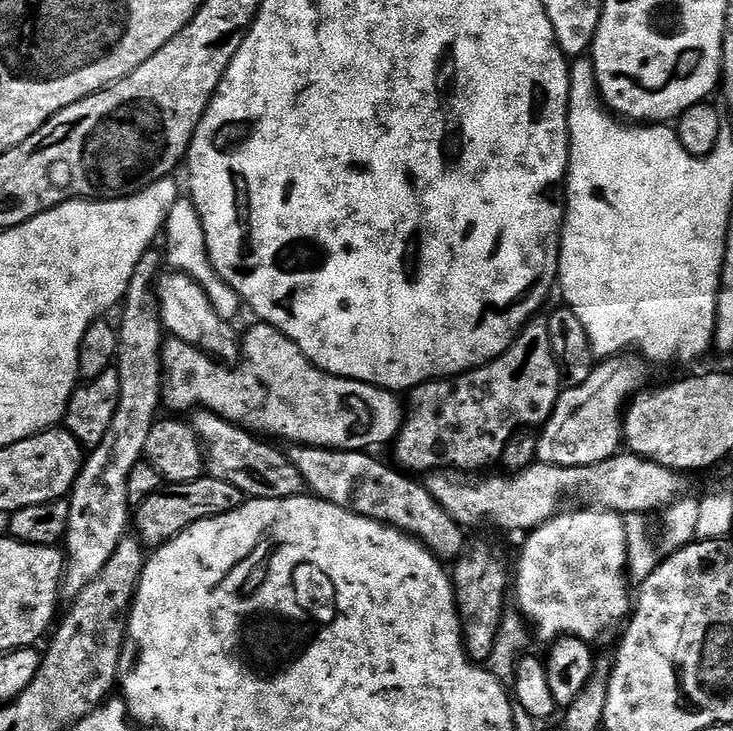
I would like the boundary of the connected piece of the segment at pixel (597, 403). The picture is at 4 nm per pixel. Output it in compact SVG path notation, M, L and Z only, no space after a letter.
M632 354L604 358L586 382L565 387L550 418L539 429L537 461L563 468L585 468L617 455L622 448L622 413L633 397L645 391L647 367L643 359Z

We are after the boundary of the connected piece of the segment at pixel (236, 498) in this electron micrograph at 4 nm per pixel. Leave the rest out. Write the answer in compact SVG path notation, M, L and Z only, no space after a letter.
M211 474L199 476L194 482L185 484L165 483L135 509L134 532L145 549L155 550L161 544L170 542L194 522L230 514L230 510L238 510L238 506L242 506L245 499L244 492L238 490L238 486L230 486L230 482L222 482Z

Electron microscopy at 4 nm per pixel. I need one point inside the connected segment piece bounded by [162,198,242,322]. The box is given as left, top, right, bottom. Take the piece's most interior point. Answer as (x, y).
(184, 238)

